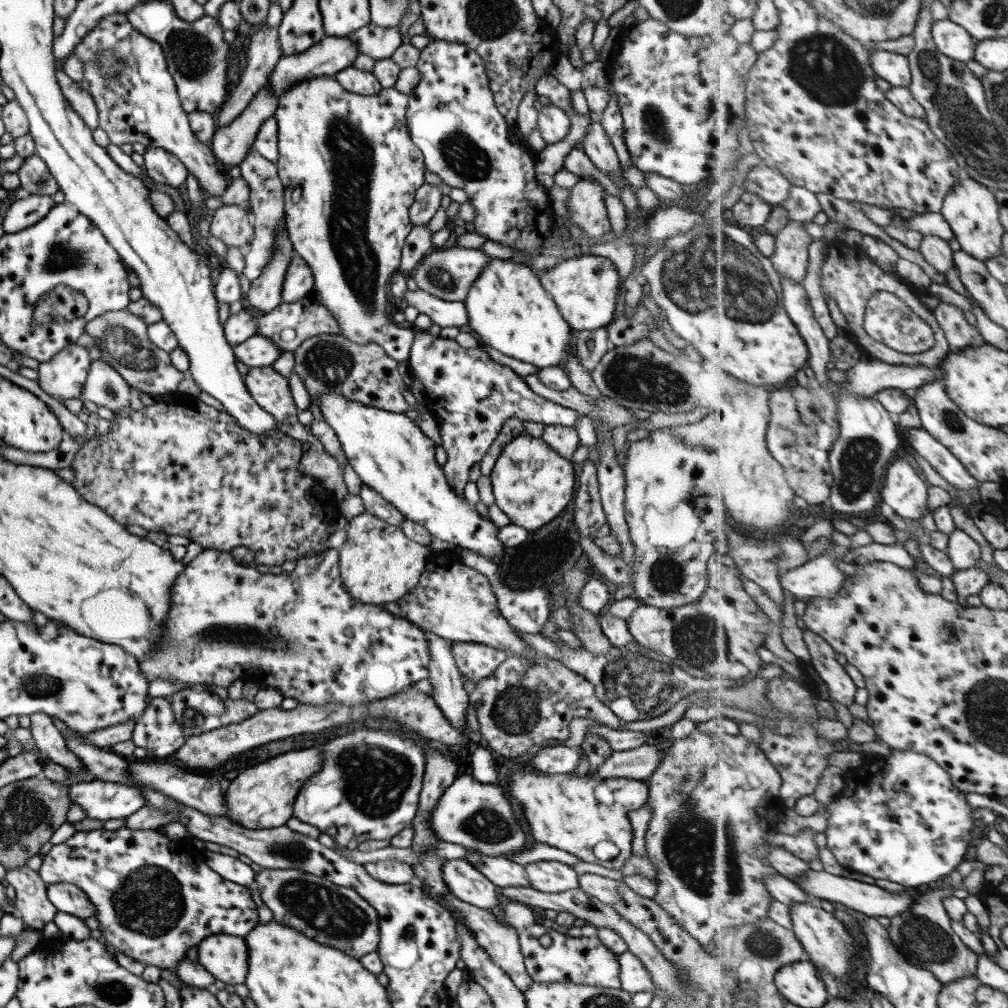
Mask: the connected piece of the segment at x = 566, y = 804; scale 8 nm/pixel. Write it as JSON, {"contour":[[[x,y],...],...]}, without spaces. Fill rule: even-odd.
{"contour":[[[536,770],[514,771],[508,782],[508,797],[520,802],[536,842],[546,843],[576,855],[584,862],[594,862],[606,868],[621,870],[632,856],[632,826],[627,813],[648,802],[647,782],[627,778],[594,779],[572,773],[541,773]],[[610,840],[620,849],[615,859],[598,859],[592,850],[596,844]]]}

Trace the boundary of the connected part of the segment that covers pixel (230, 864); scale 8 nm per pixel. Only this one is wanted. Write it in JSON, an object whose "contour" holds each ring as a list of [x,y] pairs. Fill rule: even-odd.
{"contour":[[[211,850],[204,851],[207,865],[220,874],[224,880],[250,887],[255,883],[256,874],[250,865],[240,861],[238,857],[217,853]]]}

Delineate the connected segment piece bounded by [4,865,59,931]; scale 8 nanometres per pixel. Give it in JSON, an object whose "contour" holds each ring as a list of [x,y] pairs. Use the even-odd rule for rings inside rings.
{"contour":[[[26,865],[8,869],[4,883],[9,887],[13,904],[20,914],[26,929],[42,931],[47,922],[52,922],[59,911],[47,897],[47,883],[38,872]]]}

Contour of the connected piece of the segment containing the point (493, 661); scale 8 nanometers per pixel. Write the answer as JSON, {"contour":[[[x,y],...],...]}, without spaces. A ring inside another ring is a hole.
{"contour":[[[478,642],[448,643],[458,671],[475,684],[482,678],[490,677],[508,657],[505,650]]]}

